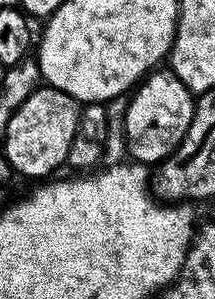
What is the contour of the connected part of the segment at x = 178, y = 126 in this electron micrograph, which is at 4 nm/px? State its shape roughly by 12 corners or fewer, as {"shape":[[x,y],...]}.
{"shape":[[150,72],[127,99],[128,156],[158,165],[179,148],[196,96]]}

